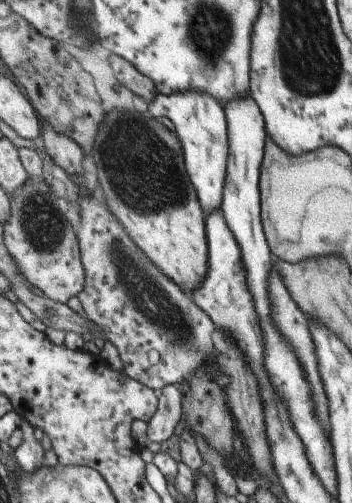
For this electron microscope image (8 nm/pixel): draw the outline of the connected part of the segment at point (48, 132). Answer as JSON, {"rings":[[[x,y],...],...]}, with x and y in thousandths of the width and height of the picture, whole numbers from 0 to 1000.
{"rings":[[[119,250],[108,286],[122,300],[131,300],[145,322],[173,334],[188,350],[239,346],[230,330],[236,306],[227,292],[182,266],[153,262],[142,250]]]}

